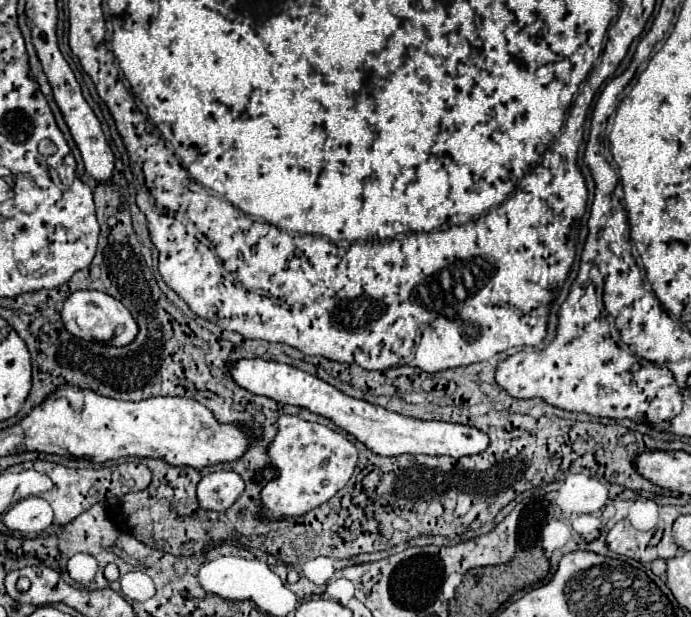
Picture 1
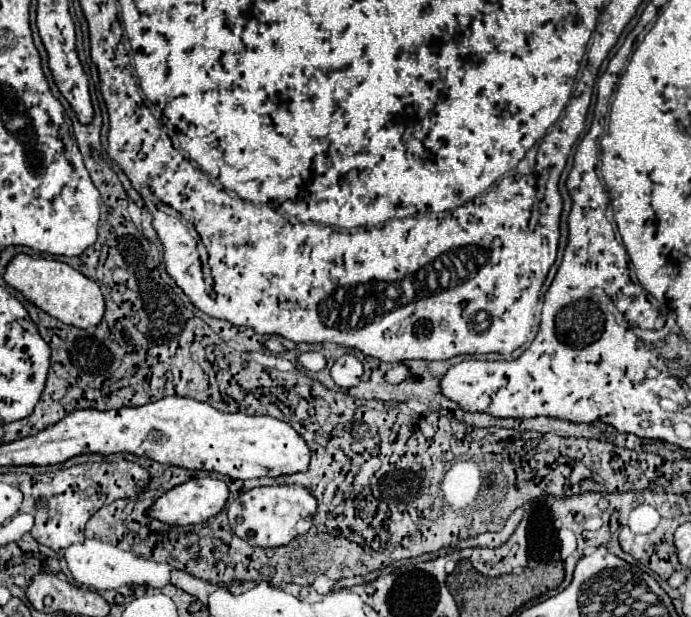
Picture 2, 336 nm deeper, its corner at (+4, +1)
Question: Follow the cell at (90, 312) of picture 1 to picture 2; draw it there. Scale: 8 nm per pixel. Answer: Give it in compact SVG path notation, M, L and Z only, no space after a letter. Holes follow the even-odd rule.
M18 253L6 267L4 281L22 293L30 303L46 311L48 315L60 319L62 323L88 329L102 321L104 317L104 297L94 279L88 279L80 271L72 269L66 263L42 257L30 257L26 253Z

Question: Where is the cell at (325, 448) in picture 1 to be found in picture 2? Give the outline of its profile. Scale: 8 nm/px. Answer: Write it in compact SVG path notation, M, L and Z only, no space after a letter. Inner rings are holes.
M272 485L256 487L234 499L228 507L228 519L232 531L250 545L256 547L280 547L294 537L308 533L316 513L314 495L302 485Z

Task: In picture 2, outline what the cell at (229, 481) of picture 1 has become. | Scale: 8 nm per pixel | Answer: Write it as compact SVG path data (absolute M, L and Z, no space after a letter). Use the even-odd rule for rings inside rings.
M200 477L200 479L190 479L166 491L162 497L154 501L154 505L150 507L150 511L146 511L146 515L168 525L194 525L218 515L226 505L226 499L228 499L228 487L224 481L212 477Z

